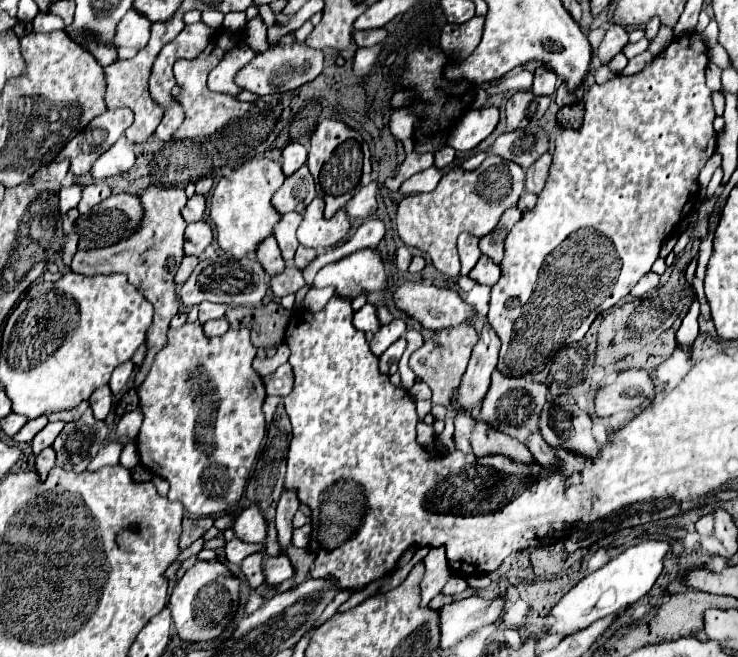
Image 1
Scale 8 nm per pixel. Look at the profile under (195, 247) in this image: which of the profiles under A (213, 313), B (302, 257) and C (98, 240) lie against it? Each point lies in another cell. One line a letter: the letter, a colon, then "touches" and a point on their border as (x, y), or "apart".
A: apart
B: apart
C: apart

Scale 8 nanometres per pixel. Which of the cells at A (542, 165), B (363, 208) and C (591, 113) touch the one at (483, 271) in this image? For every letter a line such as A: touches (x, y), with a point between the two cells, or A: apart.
A: apart
B: apart
C: touches (500, 274)

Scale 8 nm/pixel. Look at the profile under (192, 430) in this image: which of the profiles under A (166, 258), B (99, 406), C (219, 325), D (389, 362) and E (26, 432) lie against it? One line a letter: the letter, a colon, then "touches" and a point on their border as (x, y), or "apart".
A: touches (154, 358)
B: apart
C: touches (213, 336)
D: apart
E: apart

